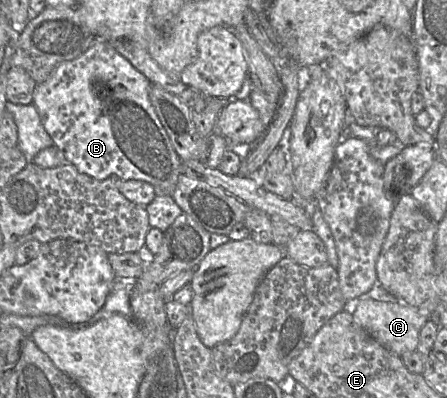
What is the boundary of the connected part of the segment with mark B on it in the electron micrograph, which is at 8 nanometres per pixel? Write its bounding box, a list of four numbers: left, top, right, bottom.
[32,38,182,196]

